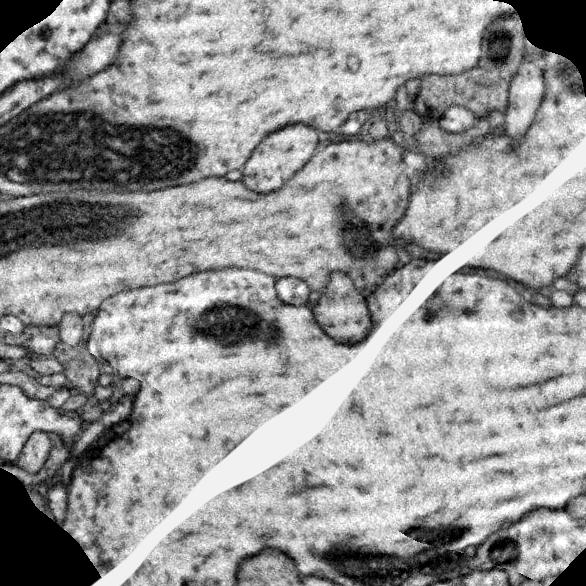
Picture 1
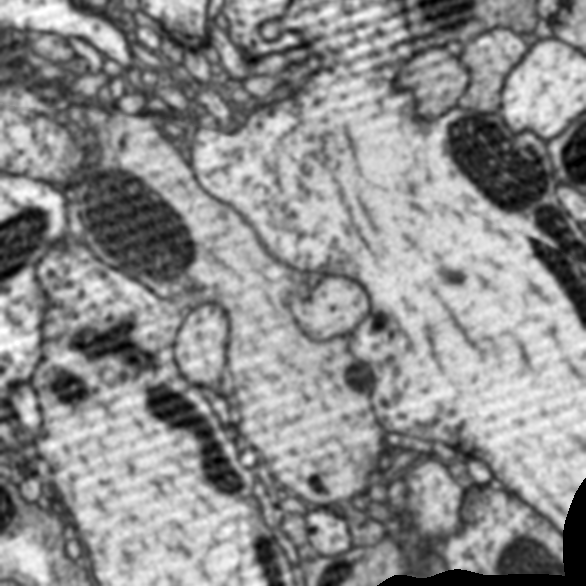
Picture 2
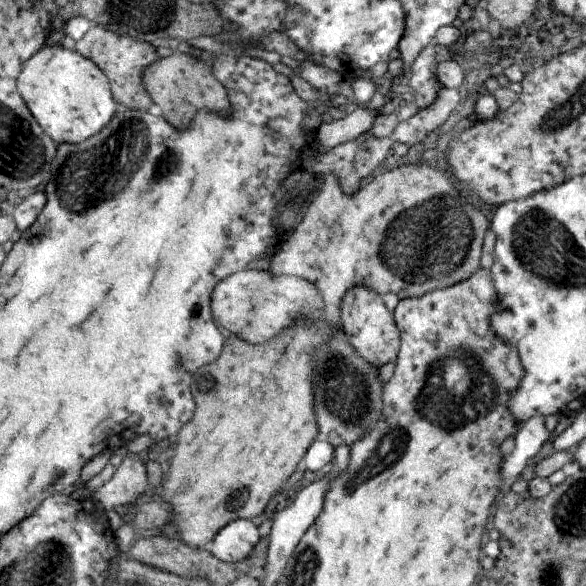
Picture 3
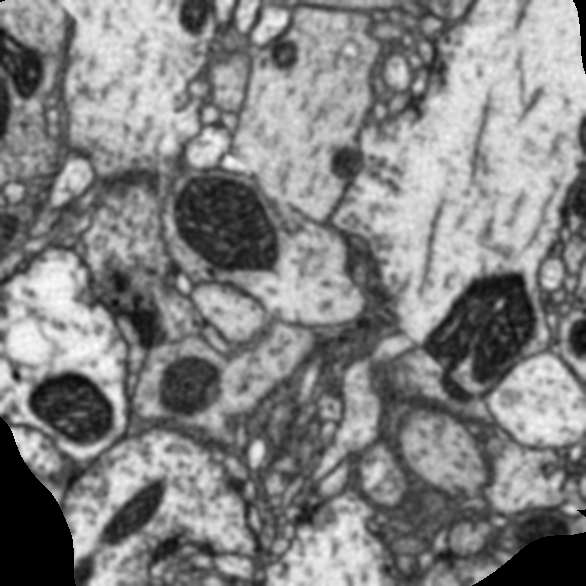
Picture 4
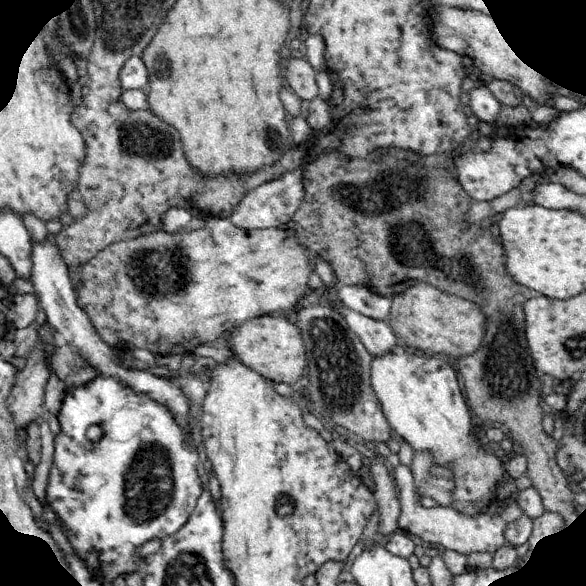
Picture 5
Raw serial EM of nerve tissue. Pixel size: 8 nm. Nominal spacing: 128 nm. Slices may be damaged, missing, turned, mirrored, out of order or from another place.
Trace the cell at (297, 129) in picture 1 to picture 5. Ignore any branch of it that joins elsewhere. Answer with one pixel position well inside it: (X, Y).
(274, 347)

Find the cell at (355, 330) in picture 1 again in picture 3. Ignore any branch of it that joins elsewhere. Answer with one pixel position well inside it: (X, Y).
(253, 307)

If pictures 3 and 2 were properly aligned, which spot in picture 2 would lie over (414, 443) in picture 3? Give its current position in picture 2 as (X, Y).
(156, 439)

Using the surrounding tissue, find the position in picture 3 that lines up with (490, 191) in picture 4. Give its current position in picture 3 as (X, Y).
(67, 321)

